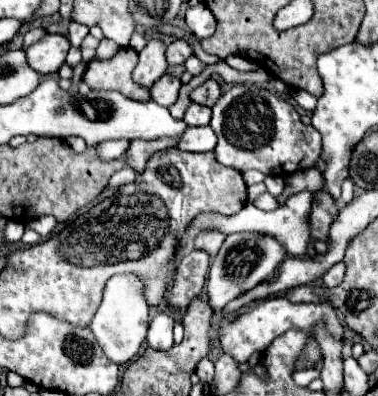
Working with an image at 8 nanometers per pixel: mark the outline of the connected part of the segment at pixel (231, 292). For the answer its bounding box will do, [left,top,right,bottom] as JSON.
[207,233,285,311]

